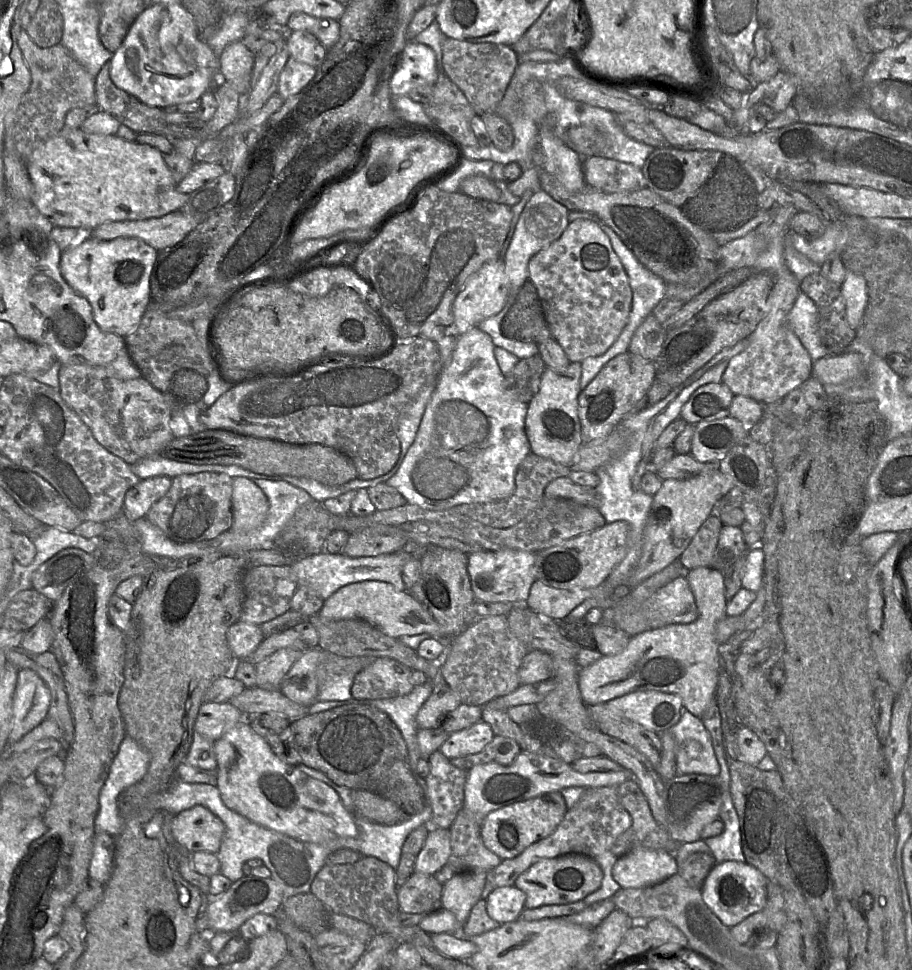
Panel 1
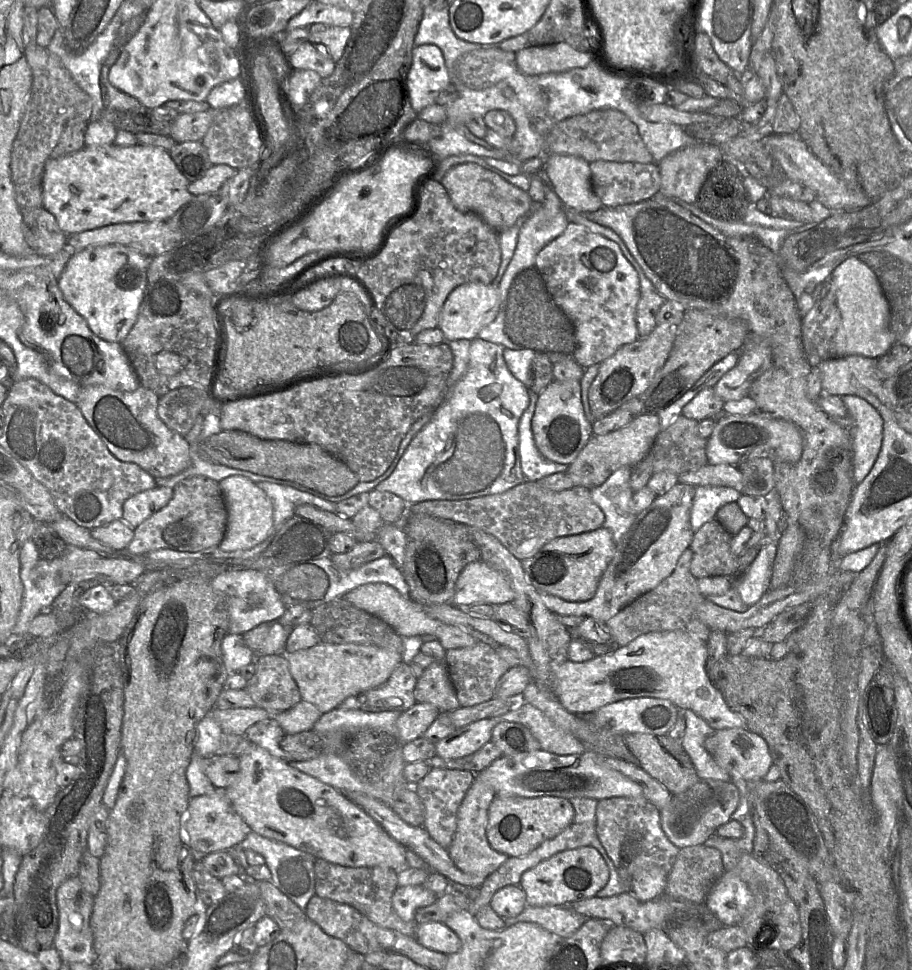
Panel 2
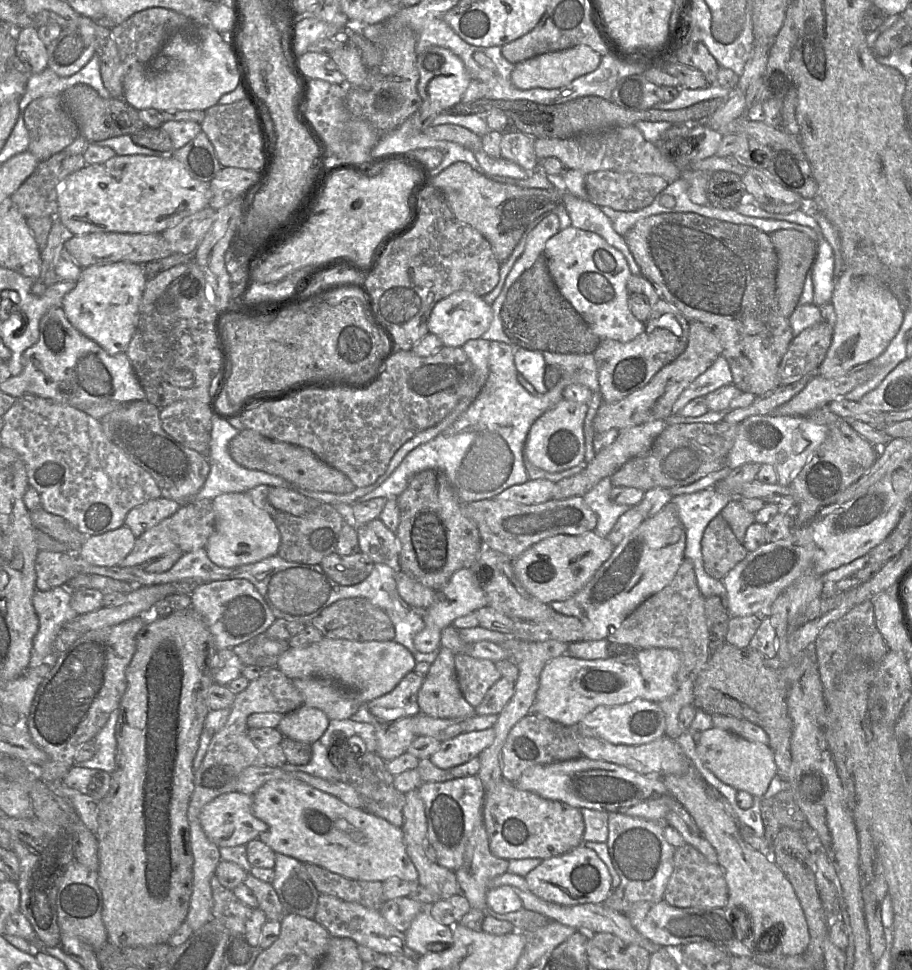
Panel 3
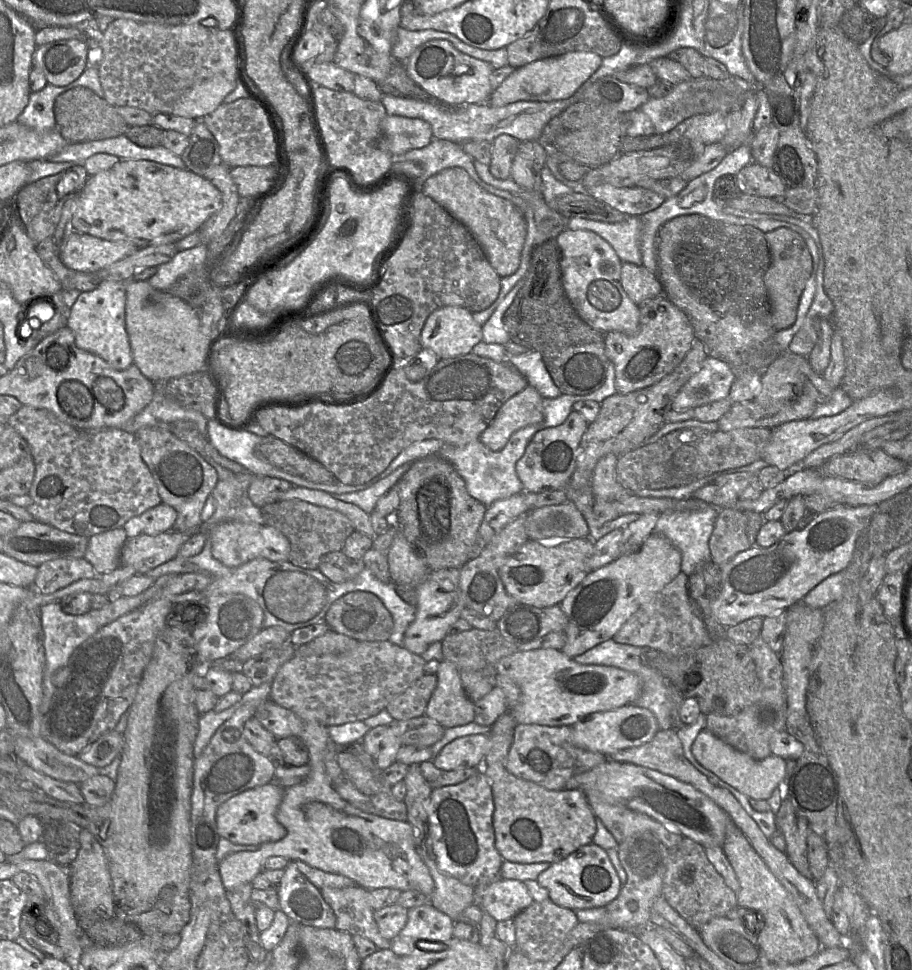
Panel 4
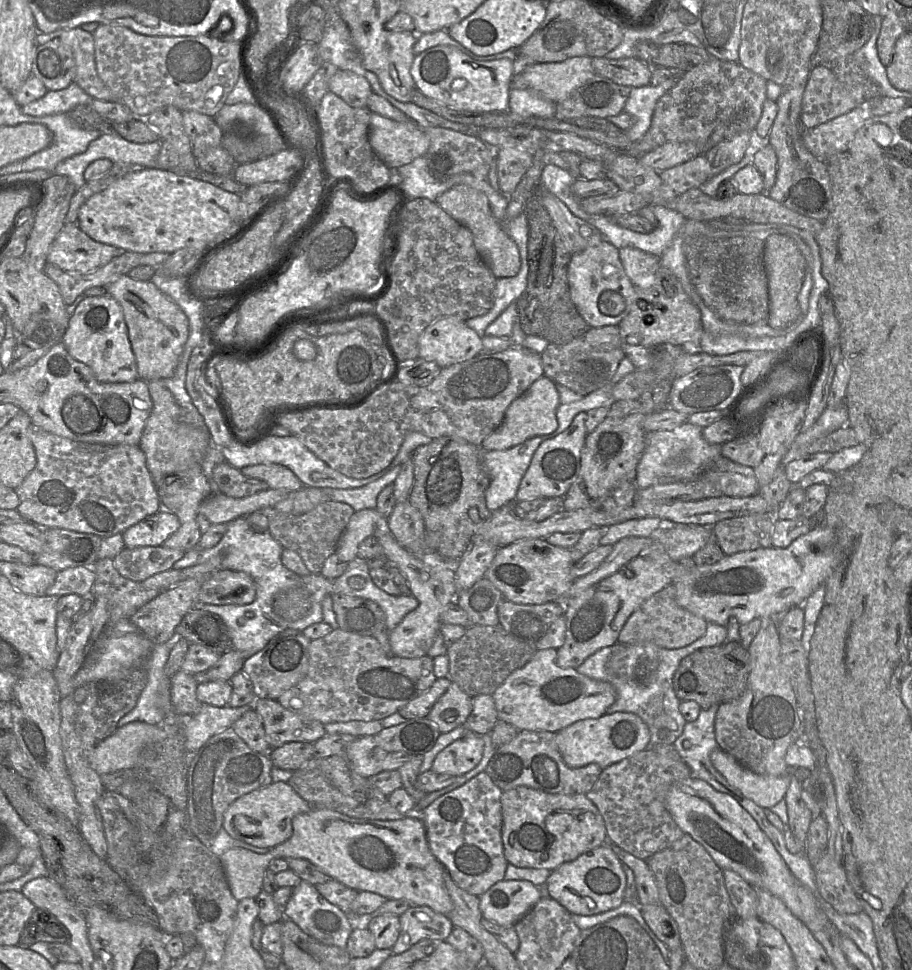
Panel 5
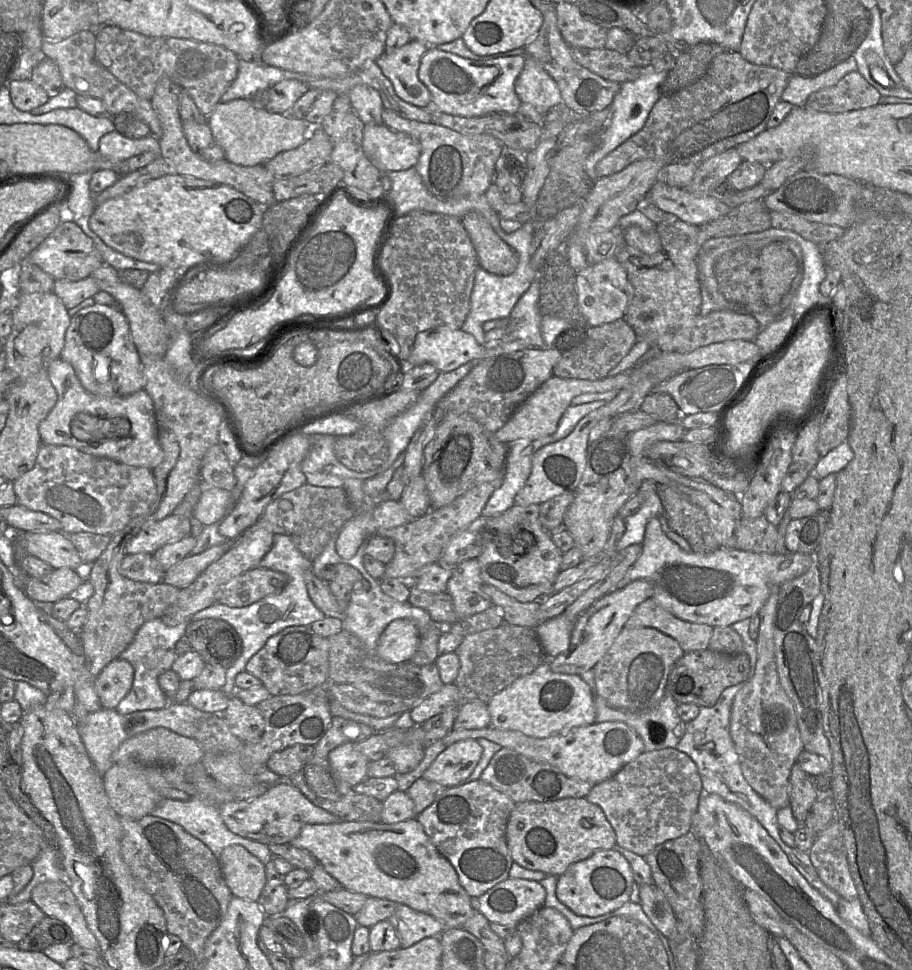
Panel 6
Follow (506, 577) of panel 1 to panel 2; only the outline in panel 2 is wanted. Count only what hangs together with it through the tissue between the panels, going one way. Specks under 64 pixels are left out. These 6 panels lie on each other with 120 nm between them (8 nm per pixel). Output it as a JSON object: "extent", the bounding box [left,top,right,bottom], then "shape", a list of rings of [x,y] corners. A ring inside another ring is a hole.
{"extent":[451,559,514,607],"shape":[[[480,559],[468,564],[460,573],[451,603],[458,607],[497,605],[512,603],[514,598],[506,576]]]}

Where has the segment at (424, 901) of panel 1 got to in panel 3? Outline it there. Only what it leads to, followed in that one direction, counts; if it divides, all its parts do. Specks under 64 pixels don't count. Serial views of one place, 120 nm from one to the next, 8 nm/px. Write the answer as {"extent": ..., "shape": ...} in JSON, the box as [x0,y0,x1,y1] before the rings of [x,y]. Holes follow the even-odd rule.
{"extent":[379,896,427,933],"shape":[[[406,896],[385,901],[379,913],[390,925],[405,933],[413,919],[426,908],[427,906]]]}

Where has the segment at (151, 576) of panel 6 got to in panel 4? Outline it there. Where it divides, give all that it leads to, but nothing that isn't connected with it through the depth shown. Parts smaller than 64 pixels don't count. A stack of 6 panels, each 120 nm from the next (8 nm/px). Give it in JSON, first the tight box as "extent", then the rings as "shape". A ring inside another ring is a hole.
{"extent":[120,531,190,574],"shape":[[[173,531],[159,535],[140,535],[128,540],[120,554],[120,564],[135,569],[136,574],[147,574],[178,555],[190,534]]]}

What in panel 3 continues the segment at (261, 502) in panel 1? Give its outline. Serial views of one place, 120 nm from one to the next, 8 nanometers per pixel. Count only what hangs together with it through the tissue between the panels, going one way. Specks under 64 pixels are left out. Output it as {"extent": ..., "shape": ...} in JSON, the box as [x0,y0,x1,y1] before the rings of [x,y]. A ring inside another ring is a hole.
{"extent":[205,492,280,568],"shape":[[[230,492],[217,496],[213,502],[215,528],[205,545],[209,559],[219,567],[233,568],[275,556],[280,533],[273,517],[258,508],[246,492]]]}

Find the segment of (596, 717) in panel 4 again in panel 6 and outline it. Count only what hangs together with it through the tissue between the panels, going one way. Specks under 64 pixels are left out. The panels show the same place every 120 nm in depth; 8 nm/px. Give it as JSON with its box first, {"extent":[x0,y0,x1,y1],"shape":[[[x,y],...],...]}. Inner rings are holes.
{"extent":[441,721,644,784],"shape":[[[619,721],[574,727],[565,733],[547,738],[535,738],[519,731],[503,730],[492,726],[482,729],[460,729],[450,731],[441,741],[449,747],[459,741],[479,738],[485,738],[503,748],[512,749],[531,760],[548,763],[570,778],[592,784],[609,779],[644,752],[644,744],[638,734],[627,724]]]}

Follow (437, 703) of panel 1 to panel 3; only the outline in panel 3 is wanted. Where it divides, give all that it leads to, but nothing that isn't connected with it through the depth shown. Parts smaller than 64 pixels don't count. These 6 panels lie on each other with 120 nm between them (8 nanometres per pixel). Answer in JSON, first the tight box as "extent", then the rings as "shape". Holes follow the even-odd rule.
{"extent":[376,717,417,762],"shape":[[[403,717],[392,722],[378,722],[376,725],[377,751],[384,761],[389,762],[407,752],[417,737],[413,732],[413,717]]]}

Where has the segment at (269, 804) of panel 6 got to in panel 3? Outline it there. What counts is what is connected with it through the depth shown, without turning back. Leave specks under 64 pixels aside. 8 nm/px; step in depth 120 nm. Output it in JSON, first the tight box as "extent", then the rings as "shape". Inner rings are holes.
{"extent":[200,792,267,847],"shape":[[[230,792],[206,804],[200,813],[200,824],[207,838],[217,847],[246,845],[267,830],[267,824],[256,818],[252,811],[253,794]]]}

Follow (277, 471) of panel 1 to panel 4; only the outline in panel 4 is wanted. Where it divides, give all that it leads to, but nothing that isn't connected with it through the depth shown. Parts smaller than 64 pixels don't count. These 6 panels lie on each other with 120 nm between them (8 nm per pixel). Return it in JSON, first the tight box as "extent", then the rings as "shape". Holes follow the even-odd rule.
{"extent":[255,435,336,483],"shape":[[[266,435],[255,447],[255,455],[285,472],[316,483],[335,483],[336,477],[320,462],[284,441]]]}

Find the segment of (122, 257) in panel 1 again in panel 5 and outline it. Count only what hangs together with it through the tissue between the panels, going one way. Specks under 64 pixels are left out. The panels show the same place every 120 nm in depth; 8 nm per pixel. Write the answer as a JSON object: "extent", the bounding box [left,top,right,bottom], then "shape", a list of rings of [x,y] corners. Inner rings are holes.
{"extent":[62,294,139,383],"shape":[[[109,294],[85,297],[70,315],[62,337],[68,353],[91,368],[100,382],[122,383],[139,378],[122,308]]]}

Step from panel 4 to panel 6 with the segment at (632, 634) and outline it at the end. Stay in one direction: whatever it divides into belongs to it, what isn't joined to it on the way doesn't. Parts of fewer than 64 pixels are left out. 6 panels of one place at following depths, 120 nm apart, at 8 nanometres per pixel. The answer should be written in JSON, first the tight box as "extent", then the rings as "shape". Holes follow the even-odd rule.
{"extent":[625,598,713,653],"shape":[[[654,598],[639,604],[625,624],[629,628],[651,627],[675,639],[685,653],[709,649],[713,627],[681,620],[659,606]]]}

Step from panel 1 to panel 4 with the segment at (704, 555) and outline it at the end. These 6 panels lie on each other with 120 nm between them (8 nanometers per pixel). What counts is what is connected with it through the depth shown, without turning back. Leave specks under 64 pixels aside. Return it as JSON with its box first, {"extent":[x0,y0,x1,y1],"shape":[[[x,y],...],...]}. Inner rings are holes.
{"extent":[709,508,753,567],"shape":[[[733,508],[720,509],[709,538],[711,562],[721,567],[735,555],[753,545],[747,533],[747,518],[743,512]]]}

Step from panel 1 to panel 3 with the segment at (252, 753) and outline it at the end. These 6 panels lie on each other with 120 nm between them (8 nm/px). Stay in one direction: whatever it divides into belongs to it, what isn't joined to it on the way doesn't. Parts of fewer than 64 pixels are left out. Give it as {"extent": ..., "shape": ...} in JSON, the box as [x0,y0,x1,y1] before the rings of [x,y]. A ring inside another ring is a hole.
{"extent":[252,780,418,882],"shape":[[[272,780],[265,783],[253,794],[252,811],[268,827],[258,839],[275,853],[293,857],[302,863],[318,865],[353,880],[385,882],[390,878],[399,878],[418,882],[418,872],[407,854],[401,827],[364,809],[353,808],[304,782]]]}

